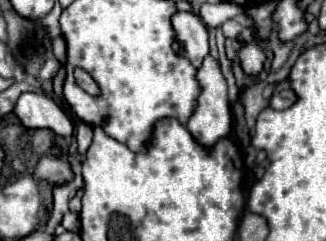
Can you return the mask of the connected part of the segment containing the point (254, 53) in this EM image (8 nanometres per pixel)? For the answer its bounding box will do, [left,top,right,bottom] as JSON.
[239,43,265,75]

